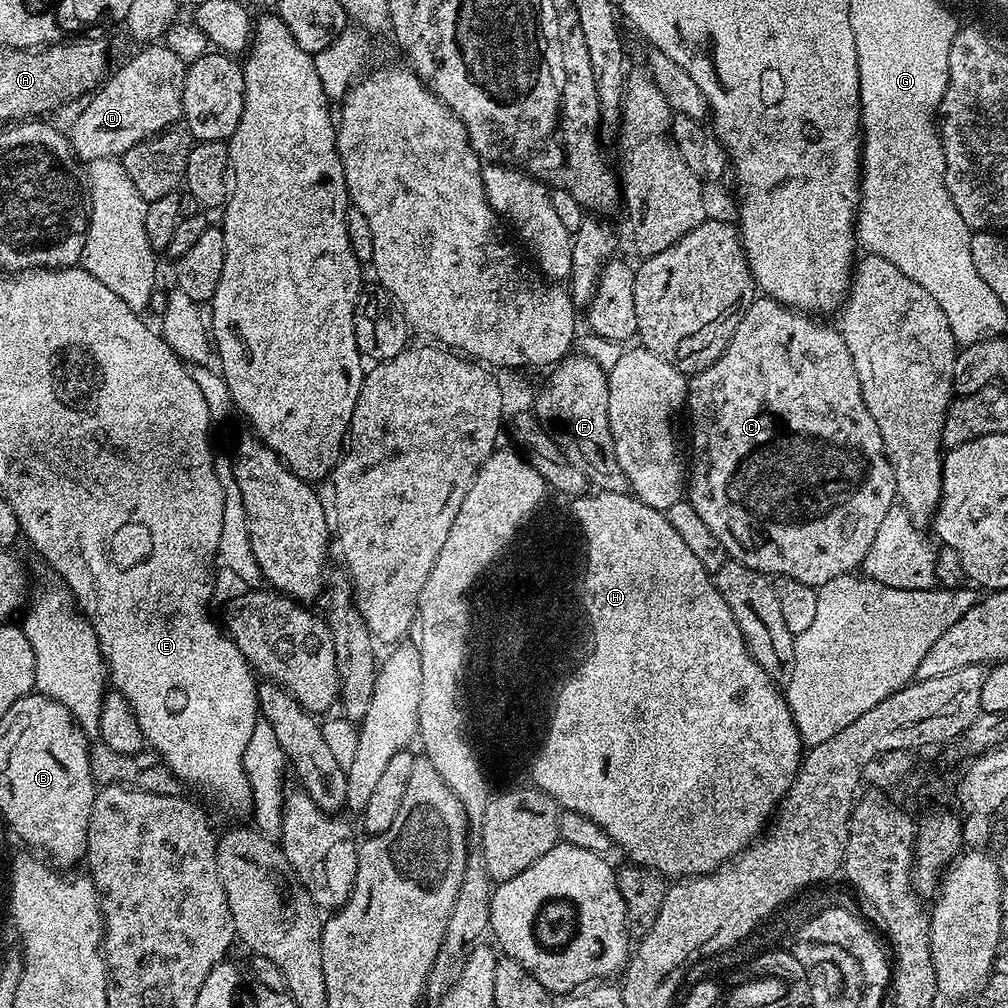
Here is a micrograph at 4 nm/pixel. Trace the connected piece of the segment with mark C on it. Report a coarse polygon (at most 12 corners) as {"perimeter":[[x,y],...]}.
{"perimeter":[[761,295],[687,381],[686,496],[815,589],[898,500],[854,358]]}

